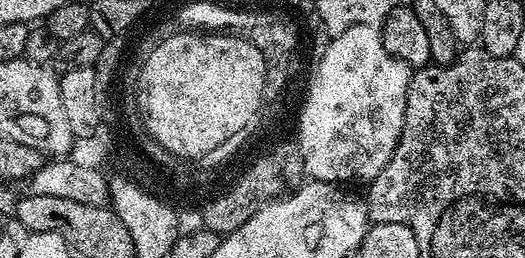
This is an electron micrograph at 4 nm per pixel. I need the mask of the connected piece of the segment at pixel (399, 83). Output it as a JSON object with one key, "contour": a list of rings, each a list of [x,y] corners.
{"contour":[[[351,26],[346,28],[348,33],[348,50],[332,50],[328,46],[324,50],[323,56],[316,63],[319,73],[316,74],[315,81],[311,82],[307,94],[298,113],[298,139],[300,138],[300,146],[298,142],[298,153],[302,163],[303,173],[308,173],[309,179],[318,182],[334,182],[337,184],[348,184],[344,182],[364,182],[363,184],[371,184],[378,172],[382,172],[382,168],[386,168],[386,164],[390,160],[390,156],[394,156],[394,148],[398,144],[398,140],[402,136],[402,124],[406,120],[406,104],[408,85],[412,79],[412,70],[402,60],[398,60],[390,52],[386,52],[386,44],[382,44],[379,29],[375,26]]]}

